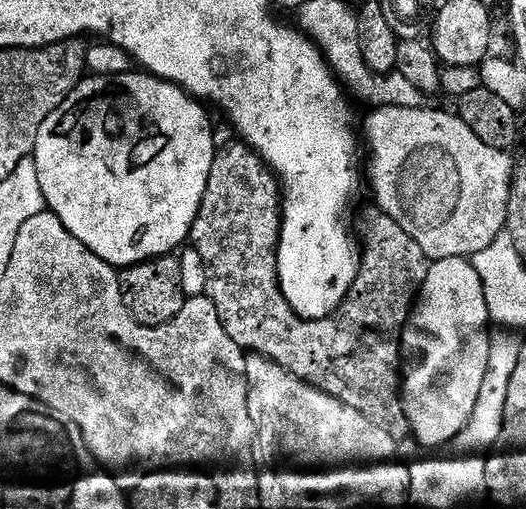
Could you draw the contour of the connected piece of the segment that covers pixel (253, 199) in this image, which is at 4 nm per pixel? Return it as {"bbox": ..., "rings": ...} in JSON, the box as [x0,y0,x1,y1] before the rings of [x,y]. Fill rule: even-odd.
{"bbox":[189,140,430,444],"rings":[[[234,140],[231,146],[223,150],[221,147],[215,153],[208,188],[190,230],[189,241],[193,249],[200,252],[206,265],[206,294],[219,312],[224,330],[236,344],[246,352],[262,354],[279,362],[300,380],[368,417],[372,424],[388,432],[396,443],[402,444],[405,438],[411,437],[408,416],[402,407],[402,330],[410,318],[414,303],[418,301],[418,294],[430,271],[430,262],[420,244],[416,244],[416,240],[412,240],[412,236],[404,232],[396,220],[381,212],[375,215],[366,226],[366,239],[361,239],[362,263],[346,301],[340,304],[337,312],[315,322],[309,322],[307,318],[292,312],[278,283],[278,237],[282,231],[280,183],[274,171],[252,146]]]}

